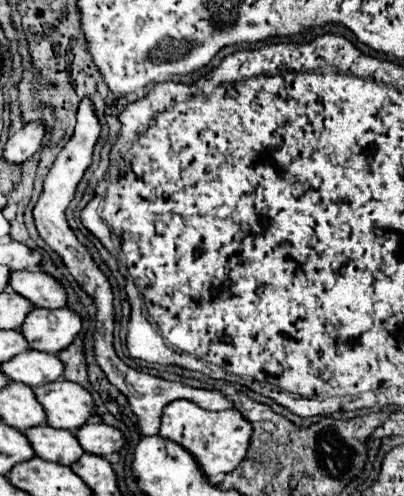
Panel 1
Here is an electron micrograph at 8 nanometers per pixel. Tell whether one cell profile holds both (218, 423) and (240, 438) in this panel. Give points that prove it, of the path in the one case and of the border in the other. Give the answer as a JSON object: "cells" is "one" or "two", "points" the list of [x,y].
{"cells":"one","points":[[234,436]]}

